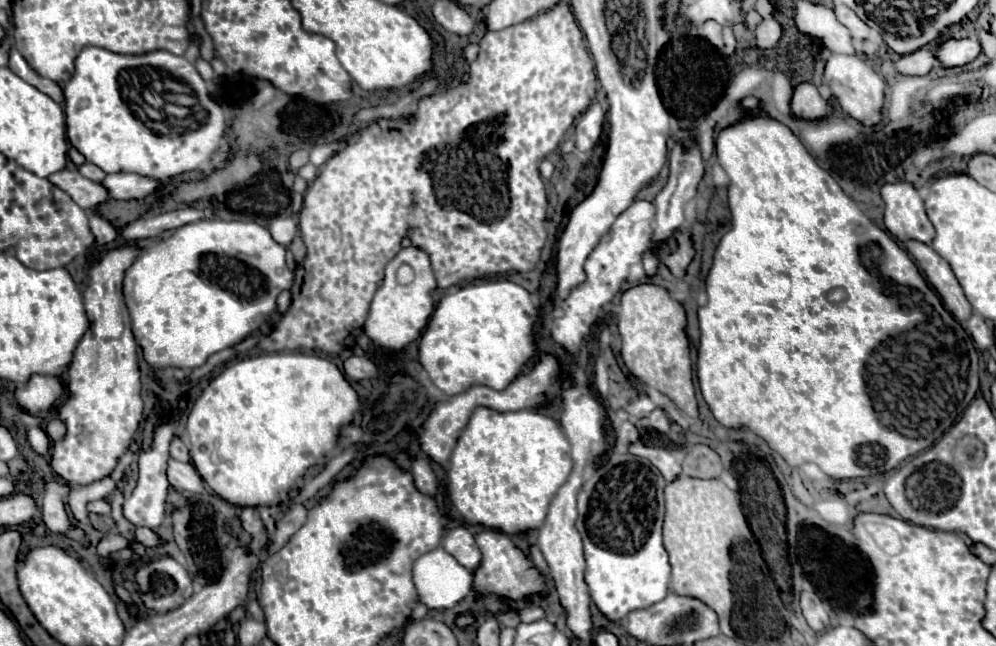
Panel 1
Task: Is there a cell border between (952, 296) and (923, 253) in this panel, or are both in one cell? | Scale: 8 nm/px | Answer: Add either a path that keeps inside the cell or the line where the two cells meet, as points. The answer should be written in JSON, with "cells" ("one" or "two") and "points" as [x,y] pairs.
{"cells":"one","points":[[948,294]]}

